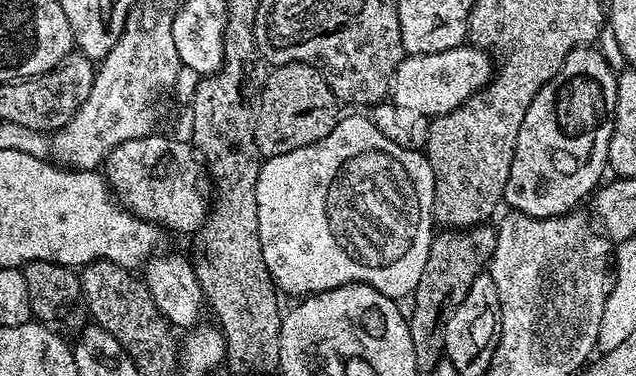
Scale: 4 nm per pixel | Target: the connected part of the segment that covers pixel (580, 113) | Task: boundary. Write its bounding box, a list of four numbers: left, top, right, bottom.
[522,46,618,142]

